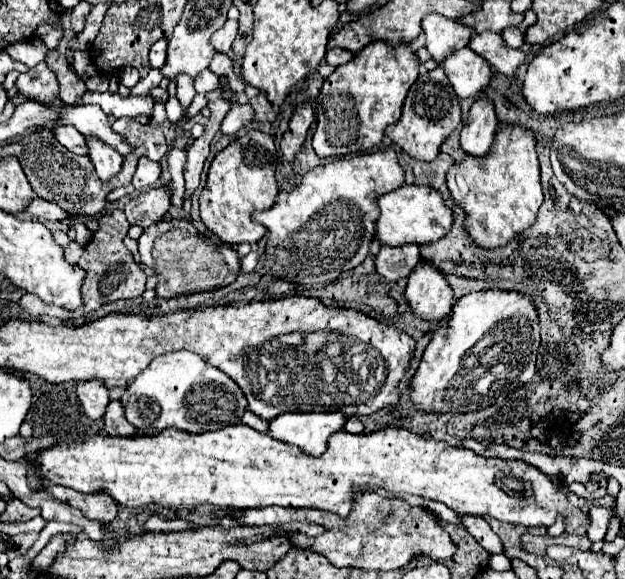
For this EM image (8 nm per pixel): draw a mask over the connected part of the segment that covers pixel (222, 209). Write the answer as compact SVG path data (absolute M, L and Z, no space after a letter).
M249 130L245 136L233 140L211 162L207 184L201 190L199 208L203 224L221 238L223 244L255 244L265 236L265 228L251 220L255 210L267 210L277 196L277 150L269 134Z

